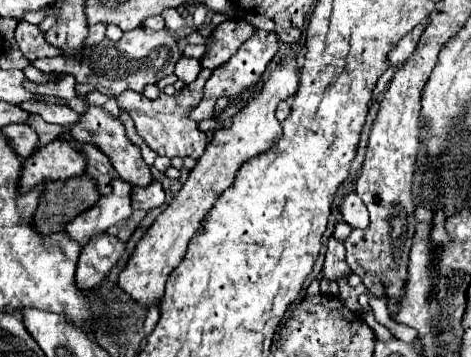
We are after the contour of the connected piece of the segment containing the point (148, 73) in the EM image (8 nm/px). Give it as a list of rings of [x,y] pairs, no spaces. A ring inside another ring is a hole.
[[[138,27],[134,31],[124,33],[124,37],[116,43],[110,39],[104,39],[102,43],[88,47],[80,61],[58,55],[52,59],[34,59],[30,63],[42,73],[74,75],[78,83],[90,83],[100,93],[110,95],[110,97],[118,97],[126,89],[142,93],[146,85],[158,83],[162,77],[172,75],[174,65],[178,63],[180,57],[182,57],[182,53],[178,49],[178,43],[174,41],[174,37],[170,35],[168,29],[152,31],[148,27]]]

